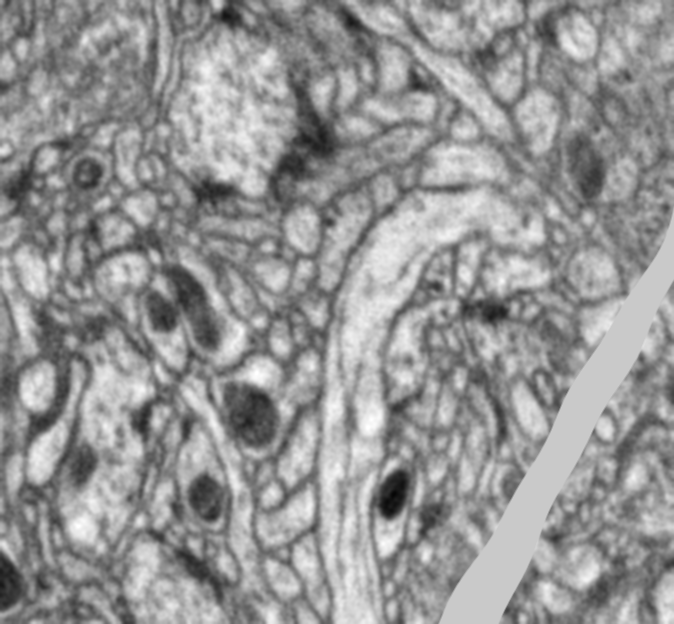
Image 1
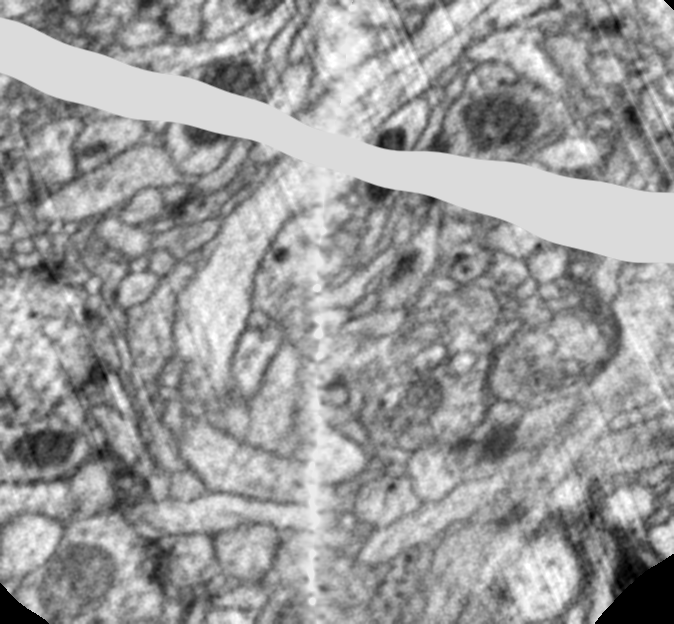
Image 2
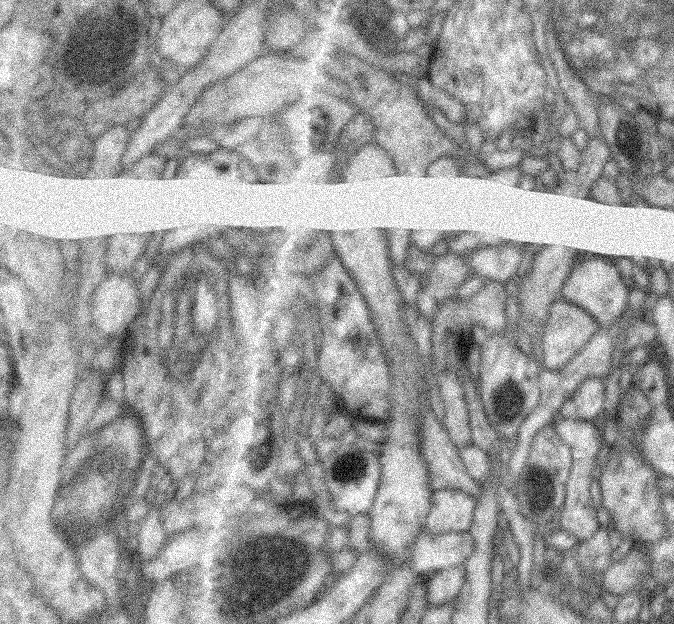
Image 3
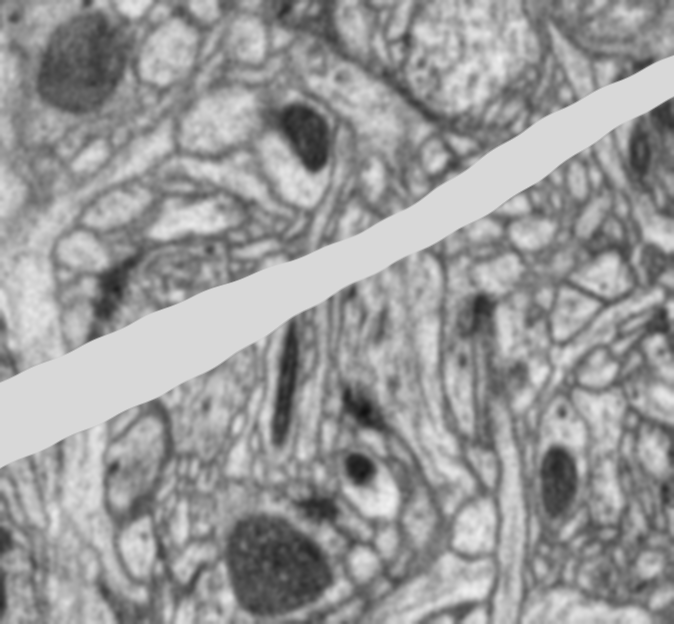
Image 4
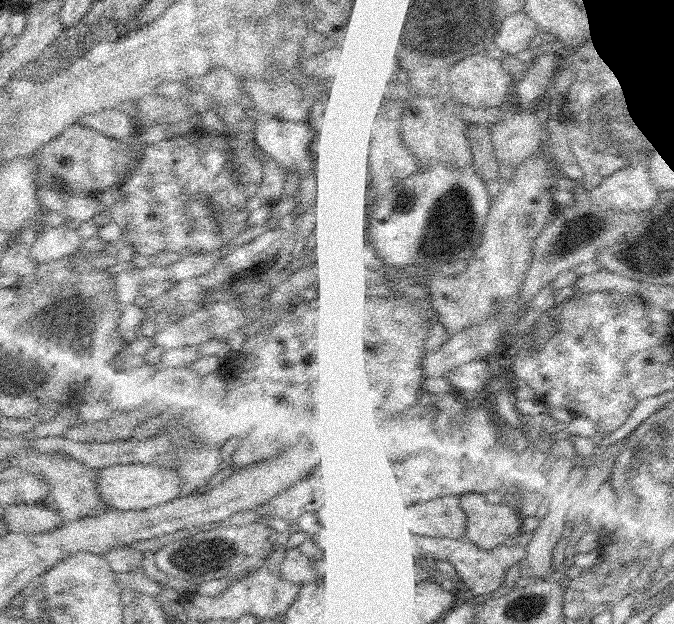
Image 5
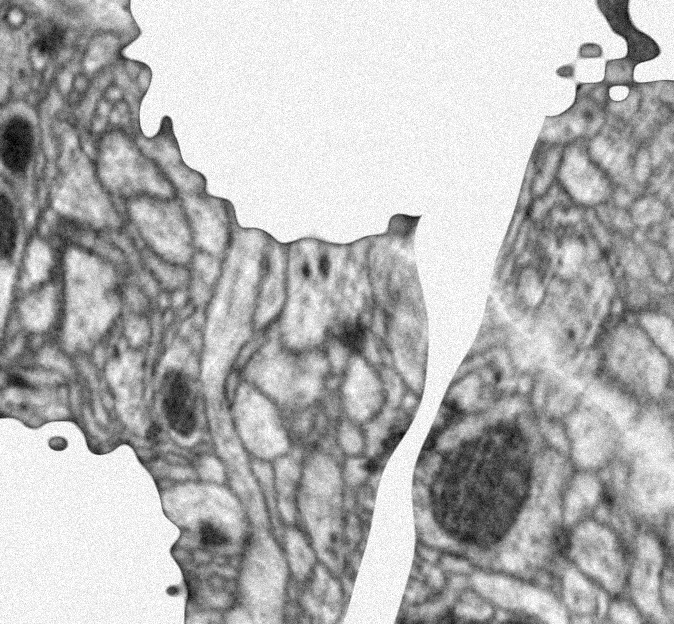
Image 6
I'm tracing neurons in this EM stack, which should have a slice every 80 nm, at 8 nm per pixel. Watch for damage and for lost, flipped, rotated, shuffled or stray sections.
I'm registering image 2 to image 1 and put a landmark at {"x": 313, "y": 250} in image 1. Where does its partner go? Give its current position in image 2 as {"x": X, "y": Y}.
{"x": 149, "y": 281}

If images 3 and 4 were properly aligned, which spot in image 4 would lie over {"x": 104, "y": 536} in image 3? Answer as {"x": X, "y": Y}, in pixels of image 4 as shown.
{"x": 143, "y": 535}

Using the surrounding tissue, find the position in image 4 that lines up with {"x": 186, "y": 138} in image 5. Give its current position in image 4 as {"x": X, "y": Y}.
{"x": 115, "y": 296}

